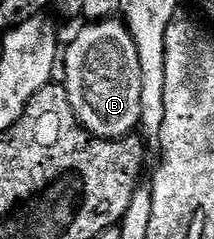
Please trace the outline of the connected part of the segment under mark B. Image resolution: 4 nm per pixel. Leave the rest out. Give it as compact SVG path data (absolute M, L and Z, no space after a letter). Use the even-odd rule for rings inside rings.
M118 19L83 24L83 29L64 49L66 78L64 84L72 111L79 123L93 135L105 141L125 139L139 128L140 55L130 34L130 28Z

